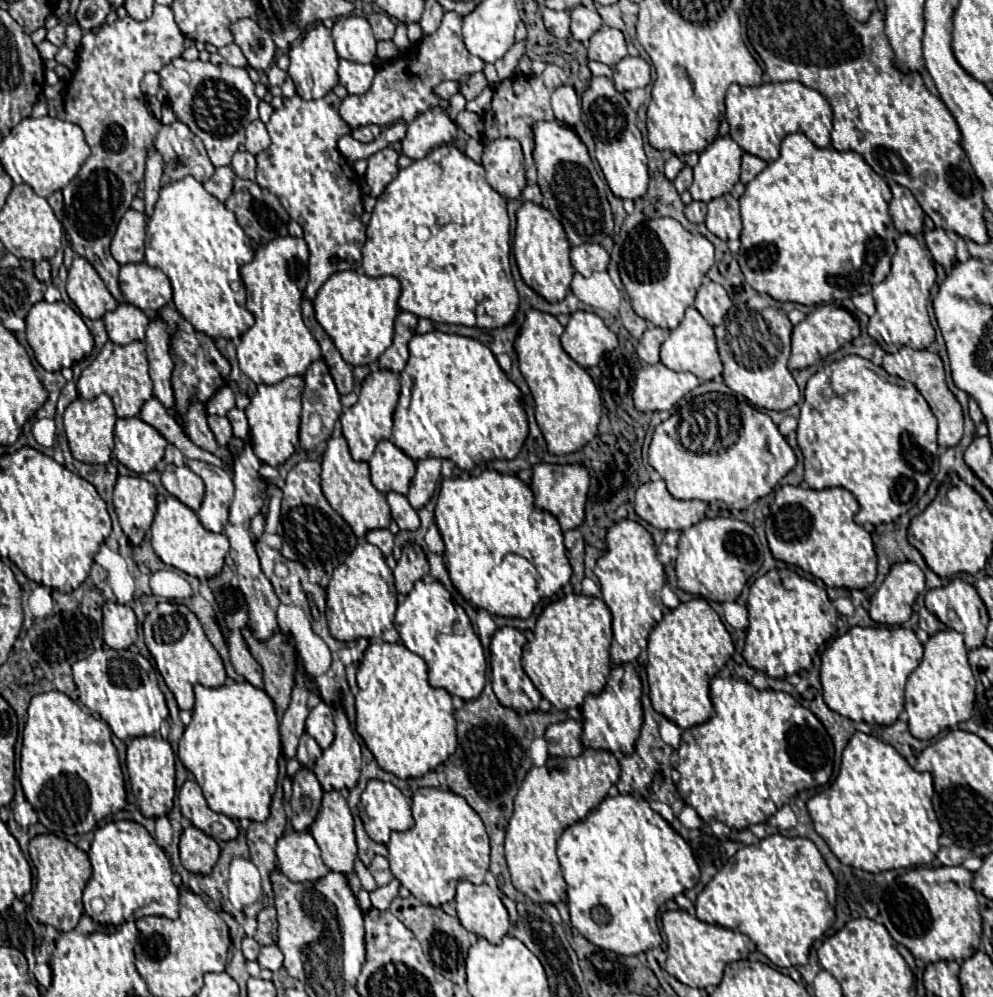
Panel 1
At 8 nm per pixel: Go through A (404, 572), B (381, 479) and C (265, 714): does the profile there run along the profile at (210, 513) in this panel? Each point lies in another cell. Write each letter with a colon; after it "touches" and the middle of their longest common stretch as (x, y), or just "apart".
A: apart
B: apart
C: apart

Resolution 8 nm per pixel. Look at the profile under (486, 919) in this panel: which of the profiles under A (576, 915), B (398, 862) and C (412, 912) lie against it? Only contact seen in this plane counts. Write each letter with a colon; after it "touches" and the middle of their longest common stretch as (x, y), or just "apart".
A: apart
B: touches (469, 882)
C: touches (465, 928)

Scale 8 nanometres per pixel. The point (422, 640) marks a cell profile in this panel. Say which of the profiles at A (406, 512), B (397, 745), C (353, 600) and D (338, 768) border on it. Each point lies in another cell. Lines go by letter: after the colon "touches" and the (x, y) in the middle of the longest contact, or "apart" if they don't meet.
A: apart
B: touches (427, 669)
C: touches (393, 622)
D: apart

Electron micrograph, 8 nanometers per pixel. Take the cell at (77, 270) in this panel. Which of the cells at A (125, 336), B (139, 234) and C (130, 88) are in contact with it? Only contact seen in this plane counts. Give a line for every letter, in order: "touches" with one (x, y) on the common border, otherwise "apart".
A: touches (110, 311)
B: apart
C: touches (87, 260)

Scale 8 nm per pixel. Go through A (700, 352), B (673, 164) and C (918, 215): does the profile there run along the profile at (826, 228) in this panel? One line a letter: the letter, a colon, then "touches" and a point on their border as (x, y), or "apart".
A: apart
B: apart
C: touches (888, 208)

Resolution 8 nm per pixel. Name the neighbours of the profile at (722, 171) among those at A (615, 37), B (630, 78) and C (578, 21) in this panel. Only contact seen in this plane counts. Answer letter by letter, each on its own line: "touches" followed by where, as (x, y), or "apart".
A: apart
B: apart
C: apart

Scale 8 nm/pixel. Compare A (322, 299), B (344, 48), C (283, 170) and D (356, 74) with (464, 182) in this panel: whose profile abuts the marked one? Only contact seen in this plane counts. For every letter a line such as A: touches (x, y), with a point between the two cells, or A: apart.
A: touches (391, 276)
B: apart
C: touches (363, 246)
D: apart

